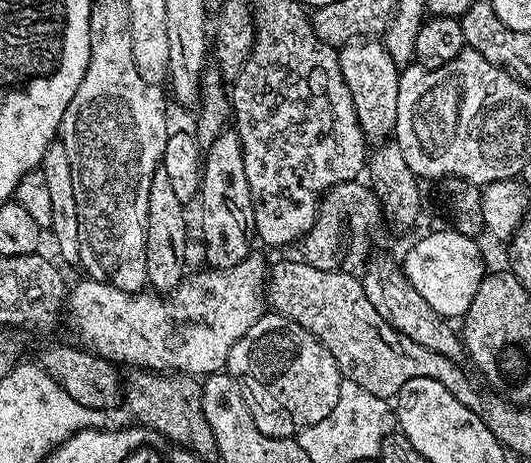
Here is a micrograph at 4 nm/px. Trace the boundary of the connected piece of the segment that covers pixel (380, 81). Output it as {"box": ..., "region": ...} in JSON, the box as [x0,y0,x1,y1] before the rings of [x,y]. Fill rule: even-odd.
{"box":[338,38,400,142],"region":[[[359,38],[338,48],[340,74],[352,94],[352,106],[362,127],[362,133],[370,142],[385,142],[394,135],[396,126],[396,98],[400,66],[392,62],[392,54],[378,38]]]}

